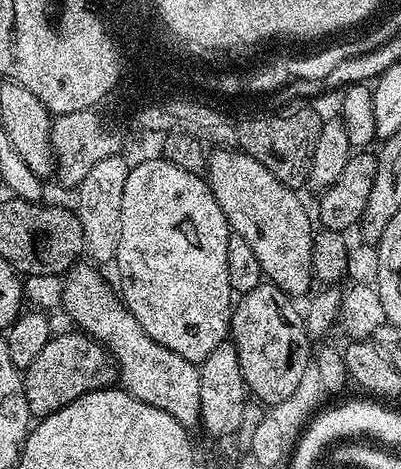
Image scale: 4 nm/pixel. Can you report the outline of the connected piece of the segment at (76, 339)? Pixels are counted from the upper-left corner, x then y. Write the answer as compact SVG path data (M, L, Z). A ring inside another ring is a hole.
M71 333L49 337L42 352L38 352L38 356L34 356L32 363L23 371L26 404L37 419L69 406L78 400L78 396L107 390L117 381L116 361L108 349L88 334Z

